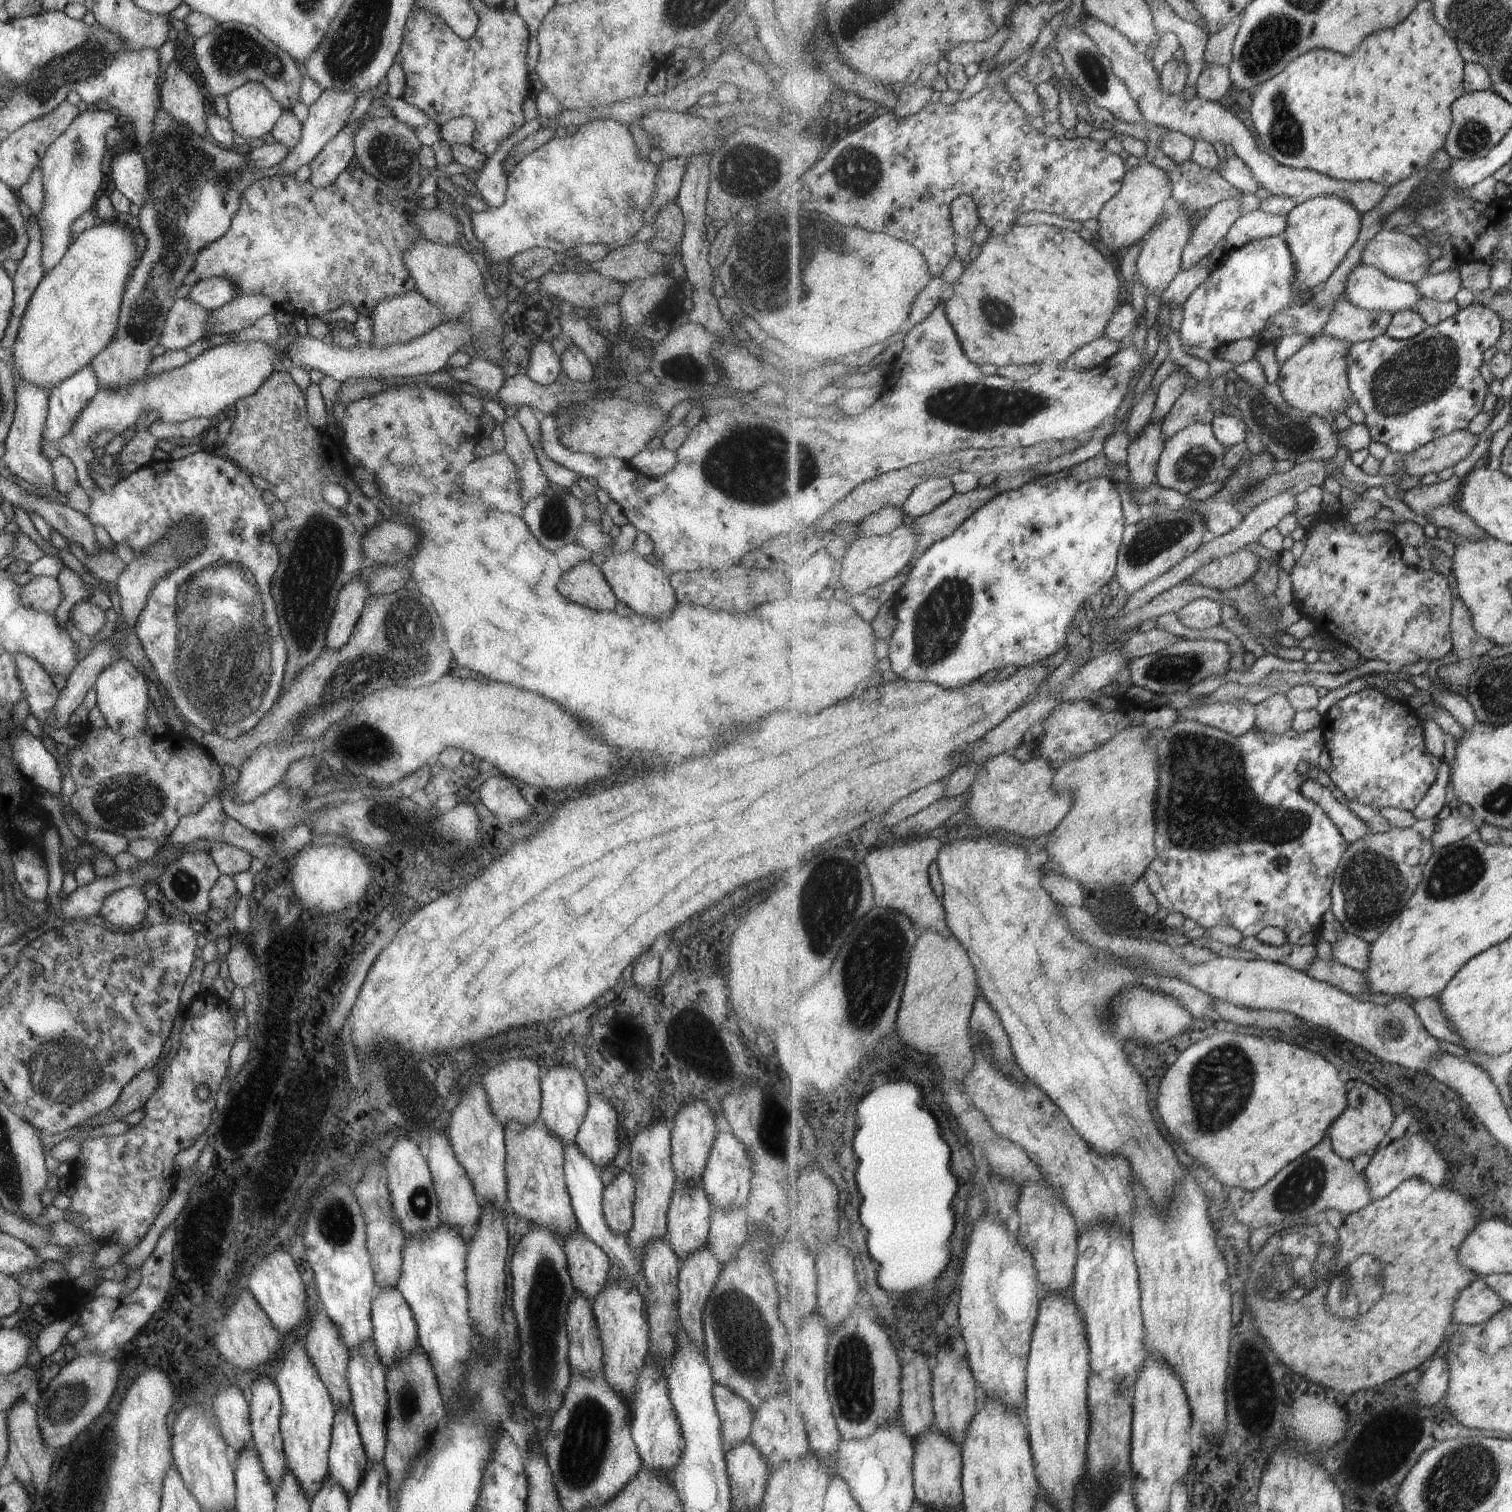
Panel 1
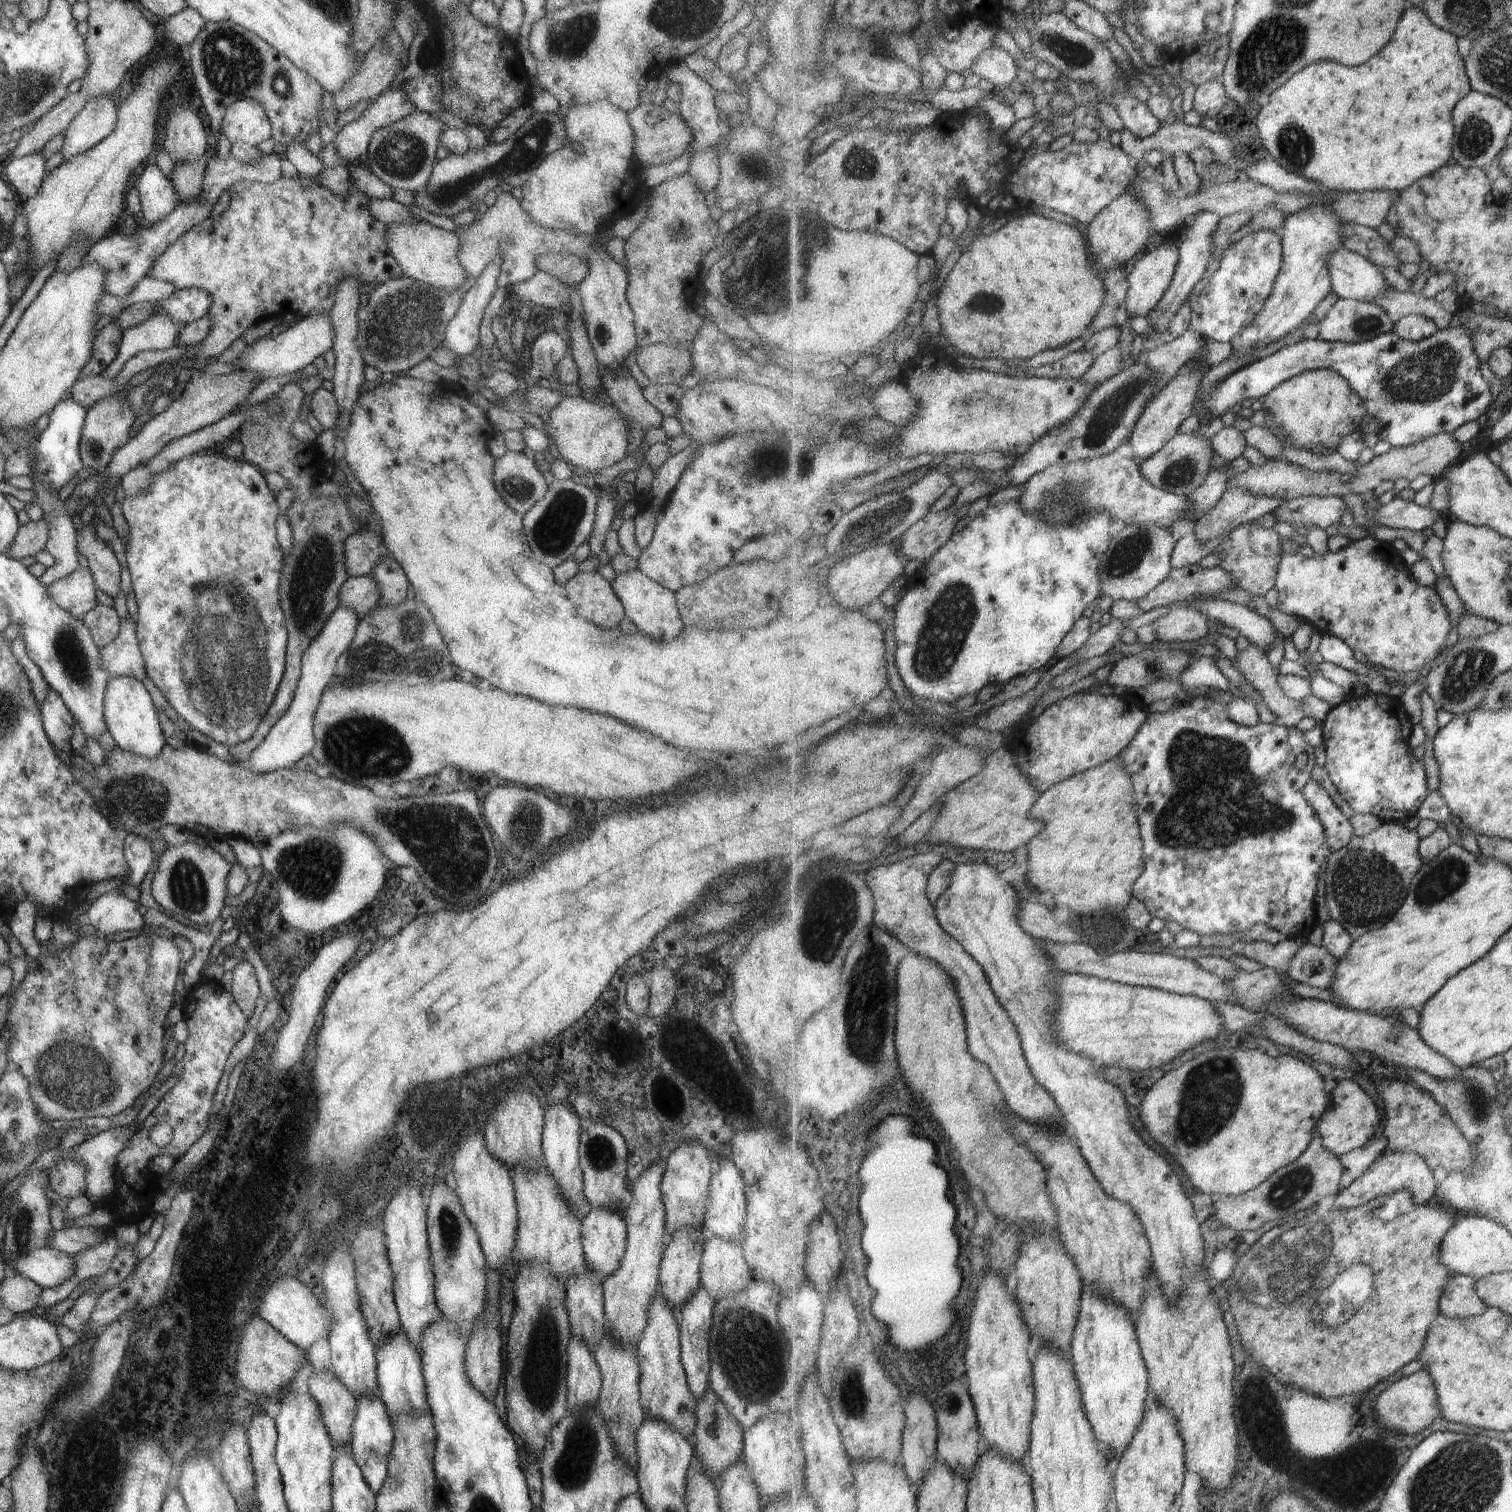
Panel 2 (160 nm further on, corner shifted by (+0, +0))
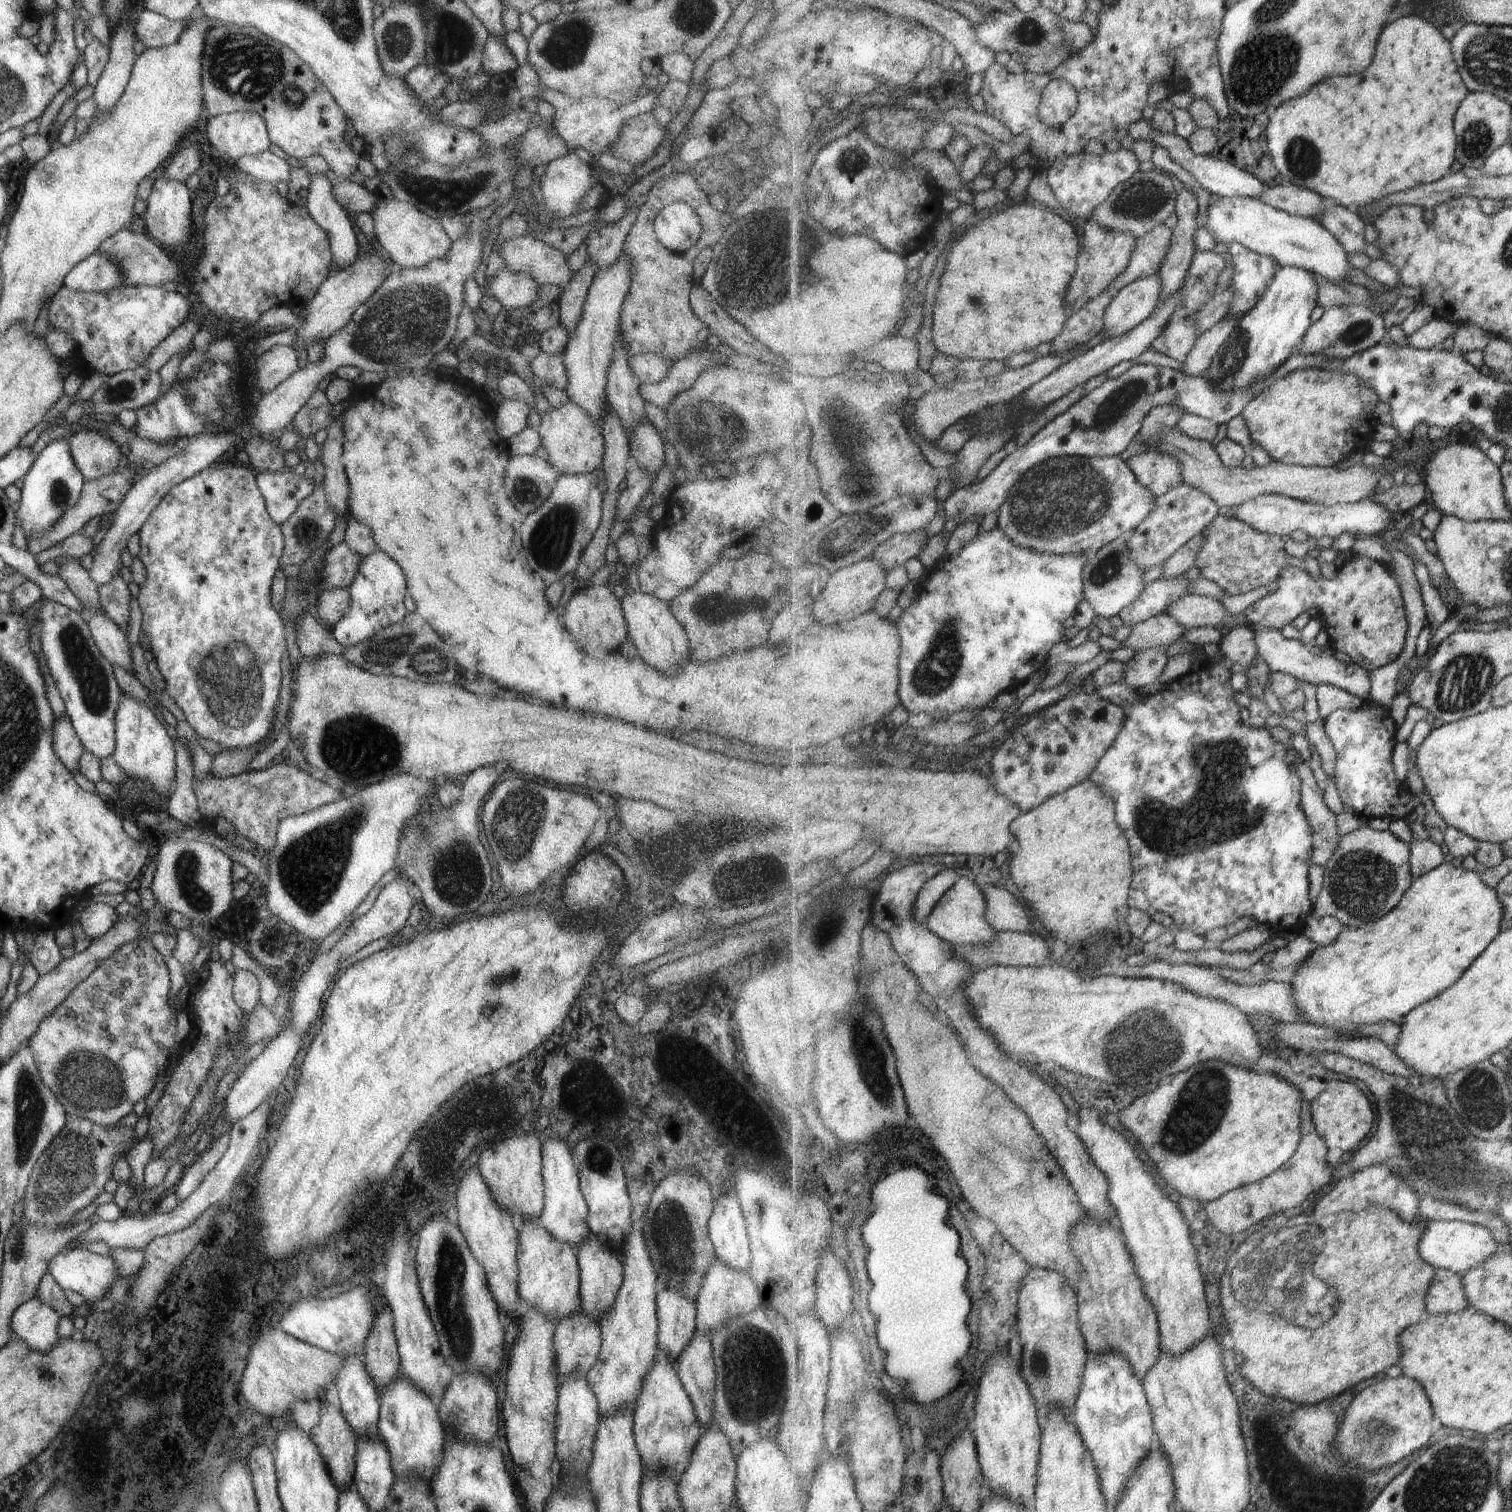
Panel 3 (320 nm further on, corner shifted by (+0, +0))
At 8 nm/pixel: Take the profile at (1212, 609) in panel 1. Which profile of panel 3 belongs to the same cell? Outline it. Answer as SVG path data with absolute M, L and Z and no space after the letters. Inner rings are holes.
M1161 613L1140 624L1133 625L1130 635L1123 641L1125 647L1135 652L1155 646L1167 648L1171 643L1180 640L1180 636L1189 629L1181 626L1172 616Z

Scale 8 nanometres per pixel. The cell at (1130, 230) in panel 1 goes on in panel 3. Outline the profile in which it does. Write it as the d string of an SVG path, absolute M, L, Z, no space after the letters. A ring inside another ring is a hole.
M1089 220L1083 227L1083 244L1077 258L1076 273L1072 276L1070 286L1064 296L1068 315L1072 317L1085 308L1094 298L1102 295L1130 267L1130 260L1138 237L1128 233L1121 235L1106 231L1096 221Z

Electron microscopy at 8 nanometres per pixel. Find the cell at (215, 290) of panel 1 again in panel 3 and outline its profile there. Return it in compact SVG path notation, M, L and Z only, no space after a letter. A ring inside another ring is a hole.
M123 284L113 287L109 291L77 292L61 285L55 294L49 298L48 329L69 334L74 344L79 346L83 364L100 375L114 375L115 373L134 369L142 365L152 348L159 344L187 315L187 300L180 292L165 291L160 286Z

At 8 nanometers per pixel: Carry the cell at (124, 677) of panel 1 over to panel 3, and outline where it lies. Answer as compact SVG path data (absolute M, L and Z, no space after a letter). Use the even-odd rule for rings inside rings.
M120 692L117 700L114 724L114 750L110 755L119 769L131 776L153 786L157 794L170 794L175 784L174 750L171 738L167 736L164 722L159 722L157 716L139 700Z

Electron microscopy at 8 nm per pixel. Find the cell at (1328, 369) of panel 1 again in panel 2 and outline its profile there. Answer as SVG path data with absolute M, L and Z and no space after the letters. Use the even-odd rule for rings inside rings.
M1333 368L1303 372L1285 380L1264 398L1263 411L1273 416L1291 440L1292 448L1301 448L1319 455L1337 453L1341 440L1361 429L1361 420L1368 415L1363 400L1354 392L1346 377Z

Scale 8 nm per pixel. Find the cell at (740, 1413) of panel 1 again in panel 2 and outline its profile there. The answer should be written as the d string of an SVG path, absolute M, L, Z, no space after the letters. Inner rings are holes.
M707 1388L707 1392L696 1400L694 1411L695 1429L690 1437L692 1442L692 1450L694 1451L694 1459L703 1466L703 1472L719 1481L721 1470L729 1468L731 1464L735 1464L742 1455L743 1448L743 1431L741 1424L725 1410L723 1402Z

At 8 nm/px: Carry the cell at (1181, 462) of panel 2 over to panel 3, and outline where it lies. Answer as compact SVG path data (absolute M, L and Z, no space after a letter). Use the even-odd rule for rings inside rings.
M1149 451L1129 457L1126 463L1139 482L1150 488L1156 497L1183 484L1182 466L1174 456Z

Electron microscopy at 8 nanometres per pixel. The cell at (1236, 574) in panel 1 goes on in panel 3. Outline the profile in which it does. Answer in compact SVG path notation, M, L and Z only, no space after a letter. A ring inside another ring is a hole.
M1182 576L1169 581L1160 577L1148 584L1140 594L1140 598L1124 608L1118 616L1123 624L1132 627L1158 614L1165 613L1171 601L1190 593L1189 587L1192 582Z

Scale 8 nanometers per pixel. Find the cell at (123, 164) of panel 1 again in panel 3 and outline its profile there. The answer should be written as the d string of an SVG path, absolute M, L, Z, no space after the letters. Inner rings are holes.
M163 176L155 179L153 189L150 195L146 198L146 207L143 211L142 219L146 228L146 234L153 238L161 248L169 246L173 250L181 250L192 233L191 224L194 220L190 219L191 213L191 194L185 187L185 184L166 179Z

